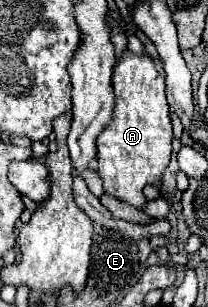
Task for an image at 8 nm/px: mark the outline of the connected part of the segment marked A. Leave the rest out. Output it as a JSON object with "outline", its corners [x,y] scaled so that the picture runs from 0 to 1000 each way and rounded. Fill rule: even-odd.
{"outline":[[[611,166],[553,212],[543,290],[543,394],[514,407],[505,433],[466,446],[466,557],[514,635],[688,681],[707,668],[688,609],[736,603],[784,622],[784,557],[803,550],[822,511],[832,414],[813,336],[793,329],[793,231],[774,199],[716,186],[707,173],[649,179]]]}

